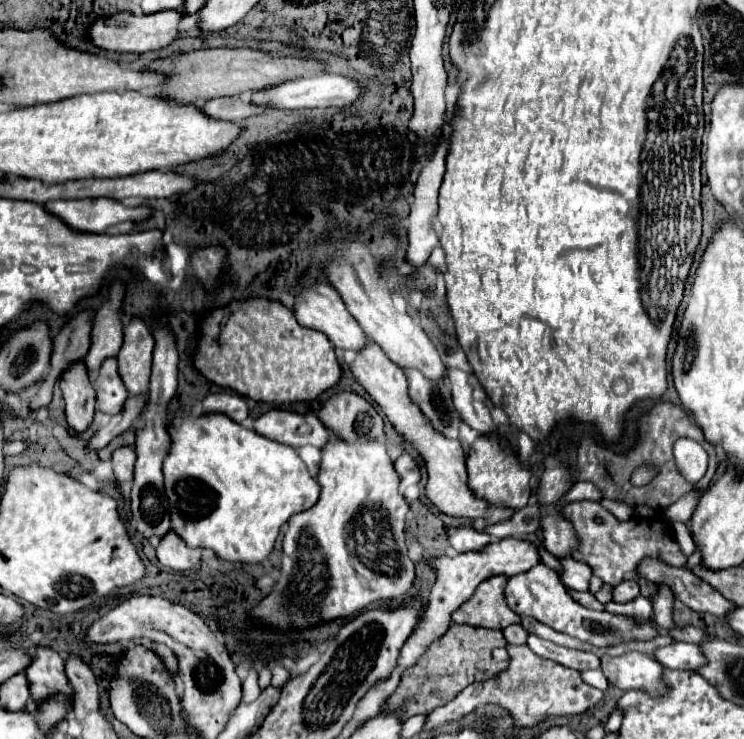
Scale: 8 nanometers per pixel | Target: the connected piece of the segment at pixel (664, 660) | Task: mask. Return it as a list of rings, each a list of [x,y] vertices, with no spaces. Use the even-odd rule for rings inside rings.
[[[675,642],[671,646],[657,648],[655,658],[669,670],[699,670],[707,664],[707,658],[701,648],[697,644],[687,642]]]

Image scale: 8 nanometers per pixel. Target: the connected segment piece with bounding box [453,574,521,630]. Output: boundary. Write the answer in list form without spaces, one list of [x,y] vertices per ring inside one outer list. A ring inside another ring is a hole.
[[[503,574],[483,580],[475,588],[473,596],[453,612],[453,622],[493,630],[503,630],[509,624],[519,624],[521,618],[513,614],[501,598],[501,586],[505,586],[505,582],[507,578]]]

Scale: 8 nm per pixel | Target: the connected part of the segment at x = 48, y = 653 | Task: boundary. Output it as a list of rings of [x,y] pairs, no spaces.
[[[37,648],[33,652],[33,660],[27,666],[25,676],[35,702],[37,698],[45,698],[45,694],[53,694],[53,690],[71,690],[63,664],[65,660],[51,648]]]

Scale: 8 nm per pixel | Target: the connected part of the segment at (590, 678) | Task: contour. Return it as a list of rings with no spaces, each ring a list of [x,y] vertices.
[[[601,670],[581,672],[581,678],[583,678],[587,684],[591,684],[591,686],[595,686],[595,688],[603,690],[603,692],[609,688],[609,684],[607,684],[607,680],[605,680],[605,676],[603,676],[603,672],[601,672]]]

